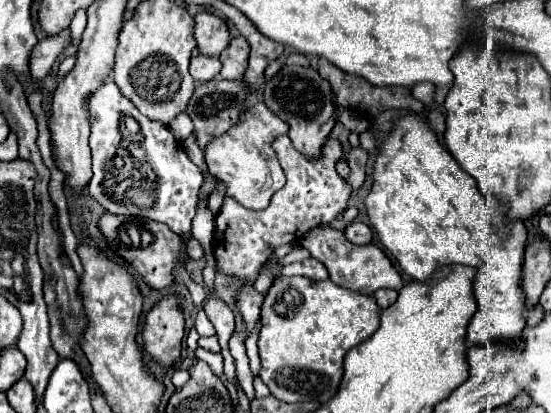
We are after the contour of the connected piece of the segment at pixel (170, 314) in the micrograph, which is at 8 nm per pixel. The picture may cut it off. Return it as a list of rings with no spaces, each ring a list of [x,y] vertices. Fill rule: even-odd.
[[[165,297],[147,313],[147,321],[141,331],[145,351],[163,367],[175,367],[181,359],[183,329],[185,319],[177,297]]]

